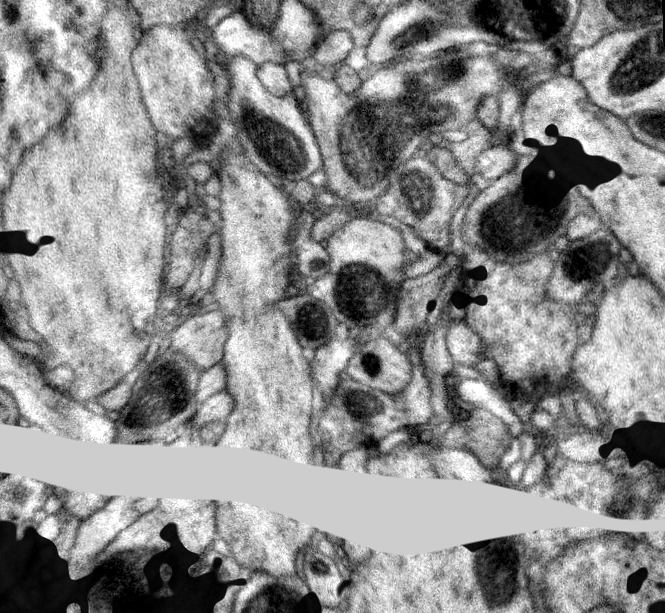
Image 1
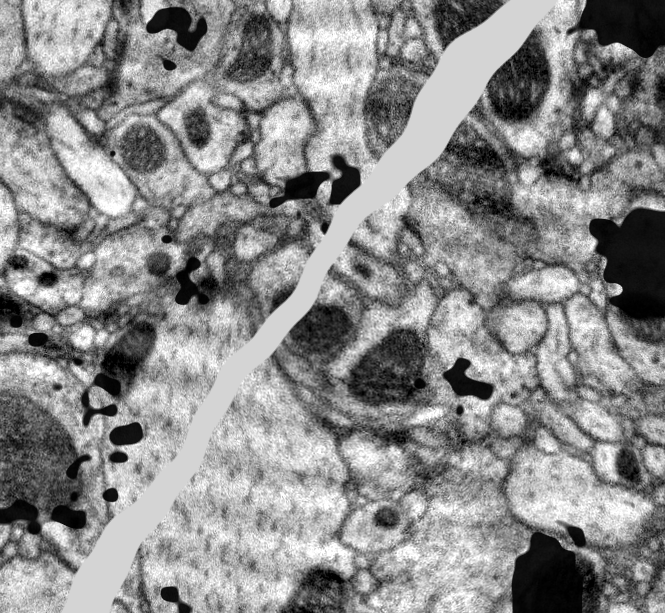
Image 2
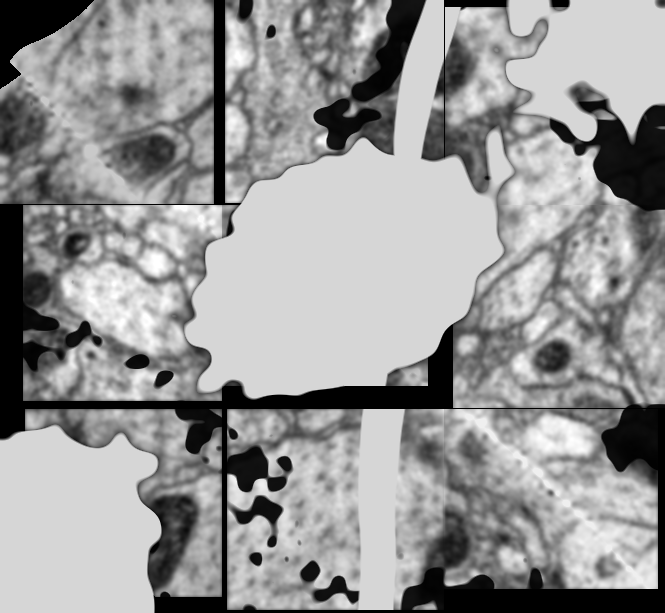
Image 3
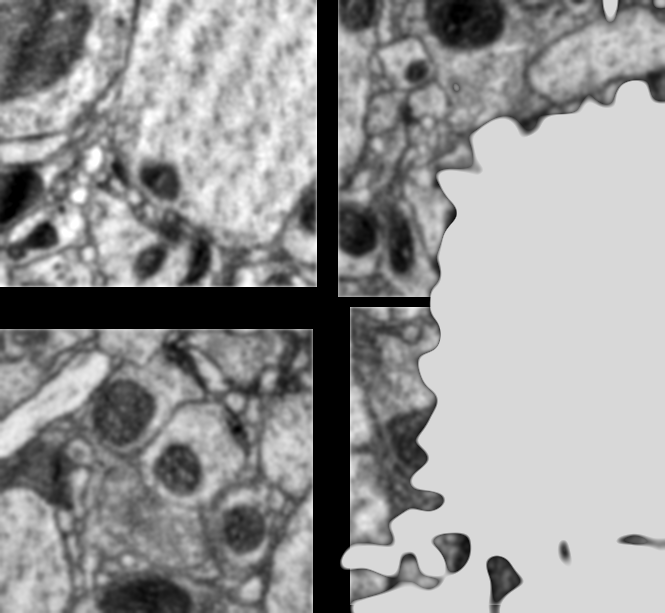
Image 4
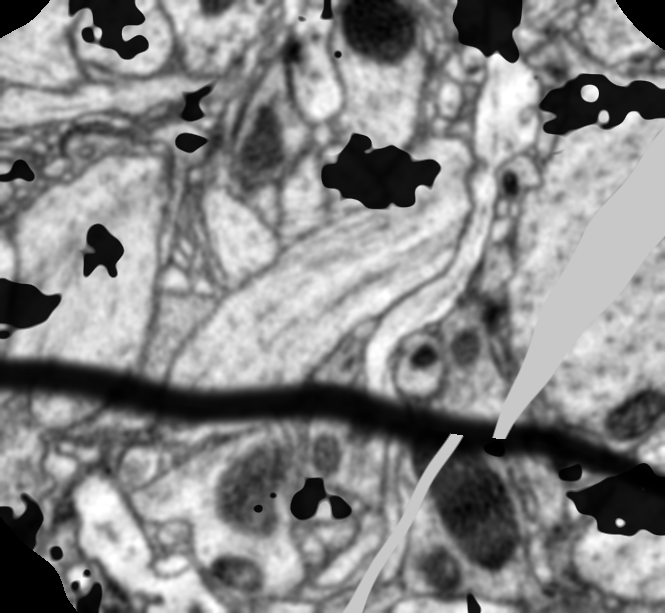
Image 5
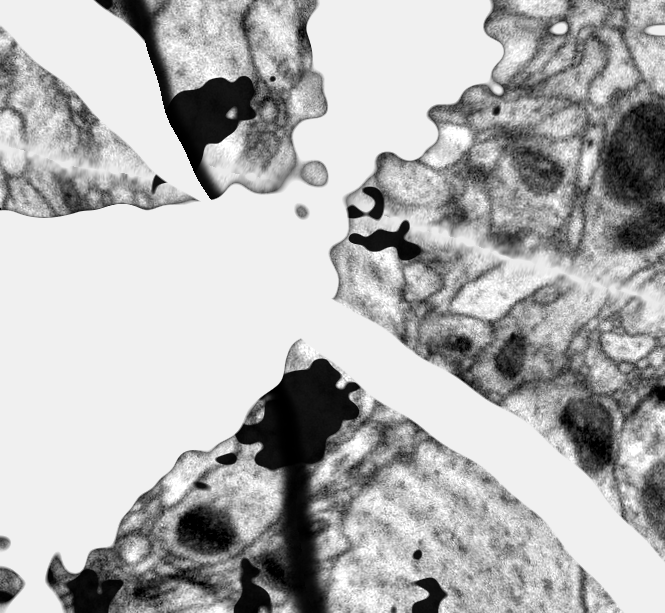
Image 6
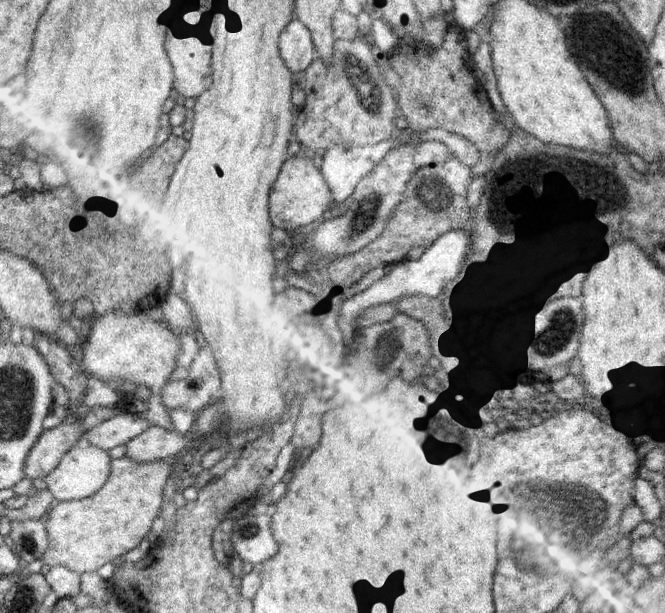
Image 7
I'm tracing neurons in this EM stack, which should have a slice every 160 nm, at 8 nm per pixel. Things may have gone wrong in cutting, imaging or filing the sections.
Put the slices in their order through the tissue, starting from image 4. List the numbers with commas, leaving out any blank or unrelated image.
4, 2, 3, 7, 6, 5, 1

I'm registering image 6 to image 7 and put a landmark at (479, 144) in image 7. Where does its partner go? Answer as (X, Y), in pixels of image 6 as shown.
(602, 107)

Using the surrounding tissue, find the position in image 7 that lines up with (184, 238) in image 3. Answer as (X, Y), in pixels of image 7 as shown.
(93, 438)

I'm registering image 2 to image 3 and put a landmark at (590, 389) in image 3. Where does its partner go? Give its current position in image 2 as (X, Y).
(162, 137)

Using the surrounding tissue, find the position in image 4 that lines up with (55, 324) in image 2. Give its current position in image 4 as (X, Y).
(66, 182)

